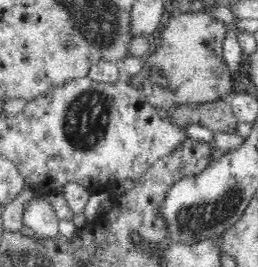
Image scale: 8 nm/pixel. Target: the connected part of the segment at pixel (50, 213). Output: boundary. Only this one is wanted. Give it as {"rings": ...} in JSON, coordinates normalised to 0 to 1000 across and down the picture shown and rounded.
{"rings":[[[167,738],[128,745],[93,772],[89,843],[155,888],[225,888],[225,813],[209,772]]]}

